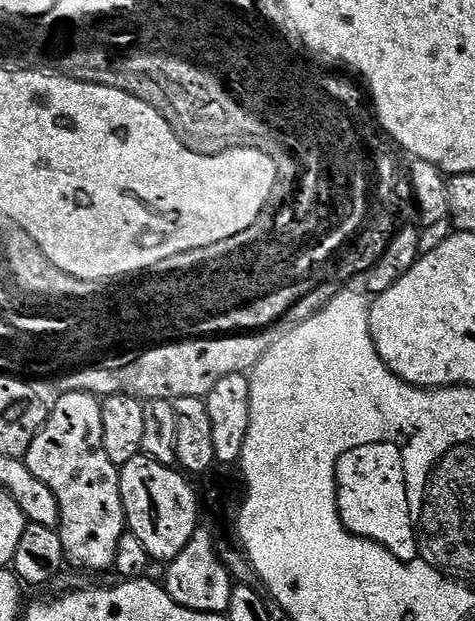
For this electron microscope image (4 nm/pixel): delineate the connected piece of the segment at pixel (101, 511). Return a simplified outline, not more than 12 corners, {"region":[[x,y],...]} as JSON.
{"region":[[62,392],[24,457],[59,503],[65,560],[113,569],[121,474],[101,401]]}

